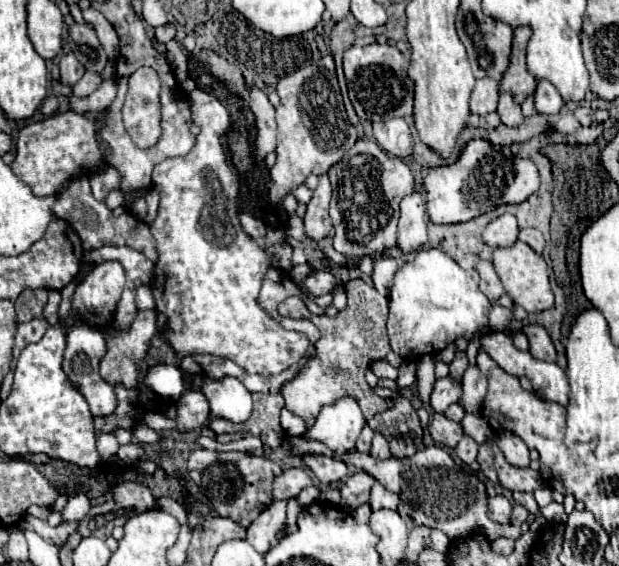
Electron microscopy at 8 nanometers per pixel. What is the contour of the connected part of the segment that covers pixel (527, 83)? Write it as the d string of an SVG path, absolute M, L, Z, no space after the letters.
M516 27L512 41L510 65L500 81L500 91L510 93L514 101L522 103L528 95L536 91L536 79L526 69L526 43L532 35L530 27Z

